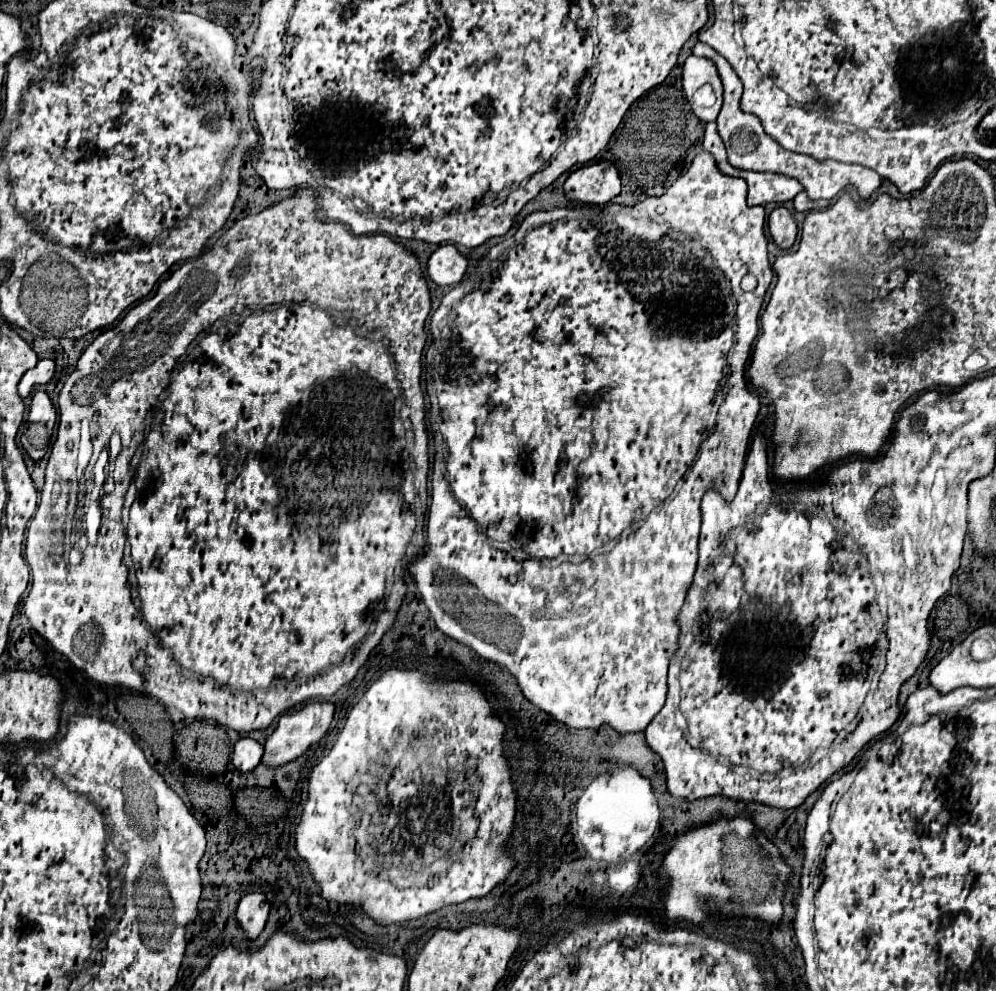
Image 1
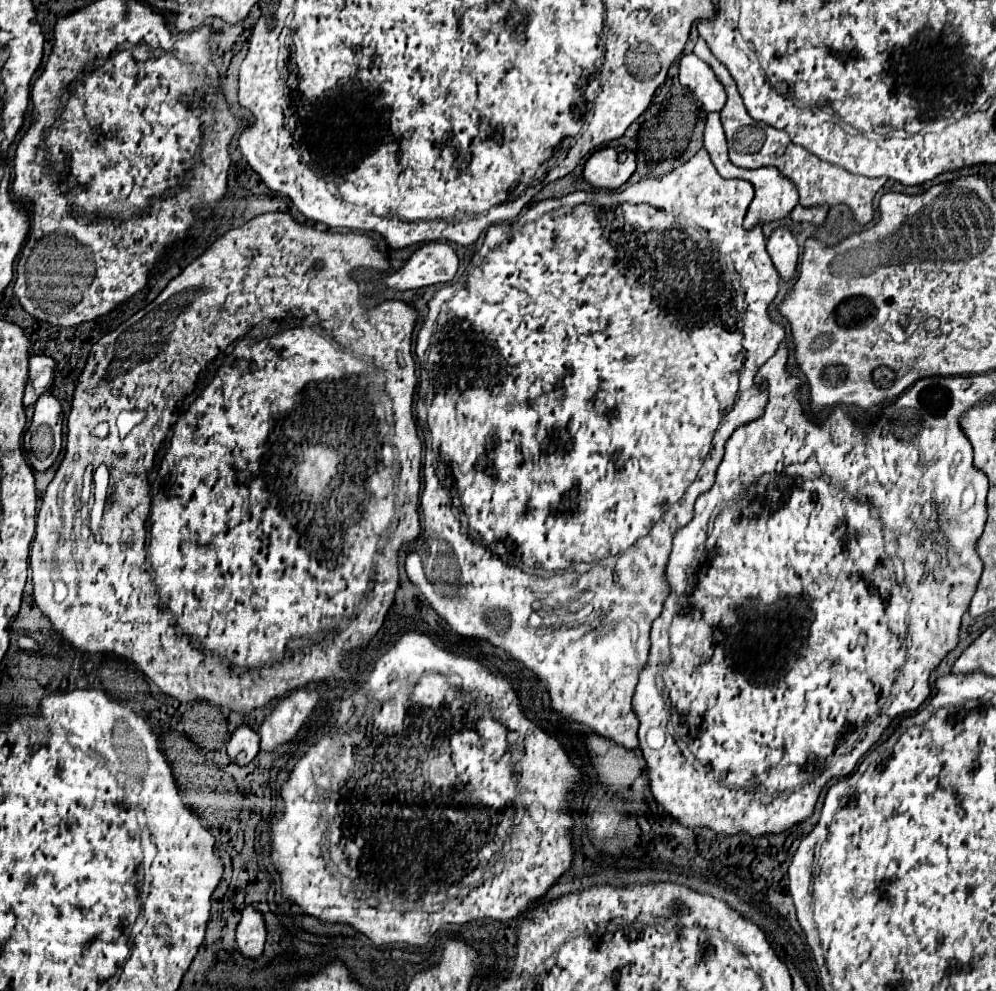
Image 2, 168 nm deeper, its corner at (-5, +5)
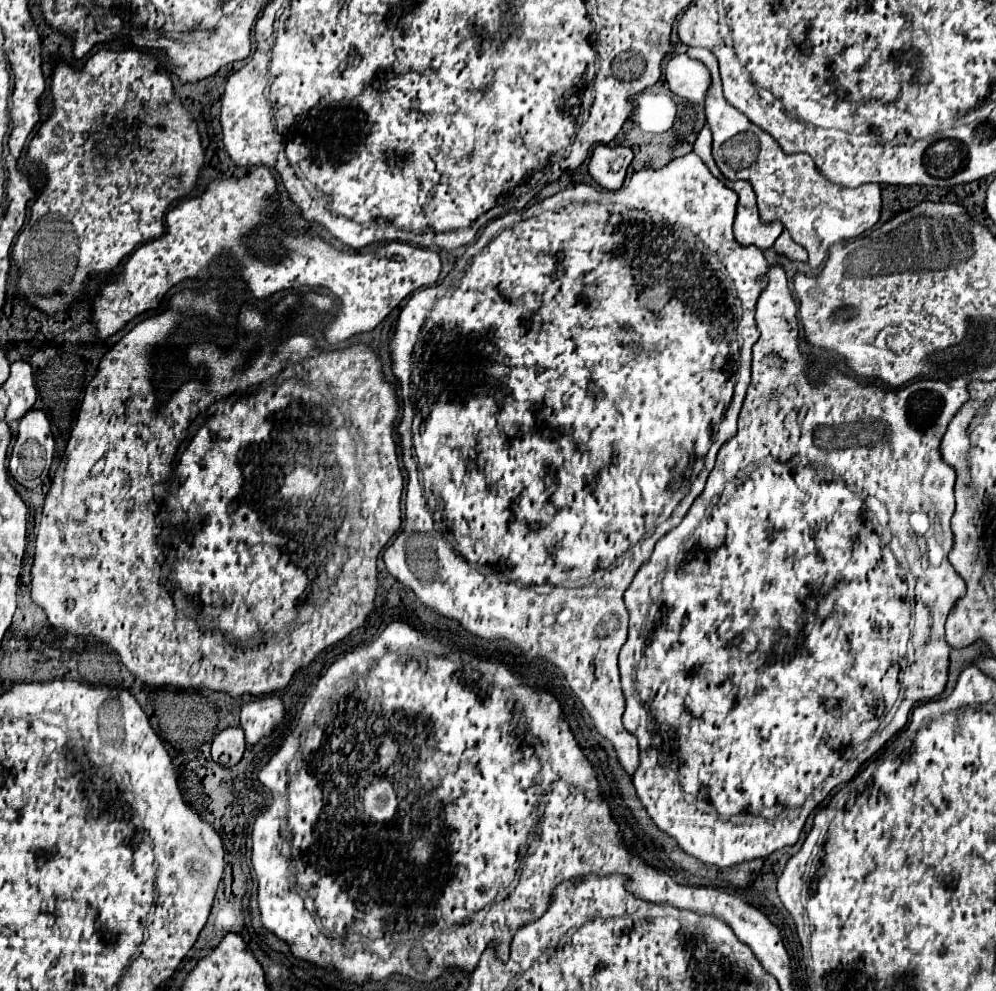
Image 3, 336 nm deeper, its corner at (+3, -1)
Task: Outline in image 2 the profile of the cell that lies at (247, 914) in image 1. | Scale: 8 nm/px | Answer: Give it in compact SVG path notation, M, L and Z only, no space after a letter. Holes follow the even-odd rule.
M246 907L242 911L242 919L236 927L236 945L234 949L248 959L256 959L262 955L262 947L266 941L266 929L264 929L264 921L262 915L252 909Z

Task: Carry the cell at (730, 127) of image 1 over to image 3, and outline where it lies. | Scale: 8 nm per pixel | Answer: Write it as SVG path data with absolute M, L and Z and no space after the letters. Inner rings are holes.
M690 47L688 55L704 63L712 75L712 87L706 97L706 121L714 135L712 153L716 165L726 179L746 179L752 183L762 221L768 223L780 219L782 225L790 231L792 239L808 249L810 267L818 267L824 261L828 247L834 245L834 241L854 239L878 223L880 185L866 183L856 189L834 185L832 181L826 181L822 173L818 173L810 155L786 155L772 139L772 135L750 123L724 99L716 57L702 47Z

